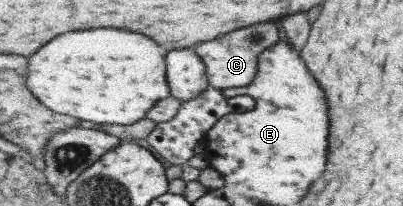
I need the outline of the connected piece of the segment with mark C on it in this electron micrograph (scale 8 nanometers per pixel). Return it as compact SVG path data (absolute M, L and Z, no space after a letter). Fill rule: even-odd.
M259 23L259 25L251 25L245 29L227 33L215 41L195 45L193 49L199 49L199 53L203 53L203 62L207 64L210 85L225 91L229 88L251 85L259 73L259 57L263 52L273 48L273 45L279 41L279 37L281 37L281 31L275 23Z

